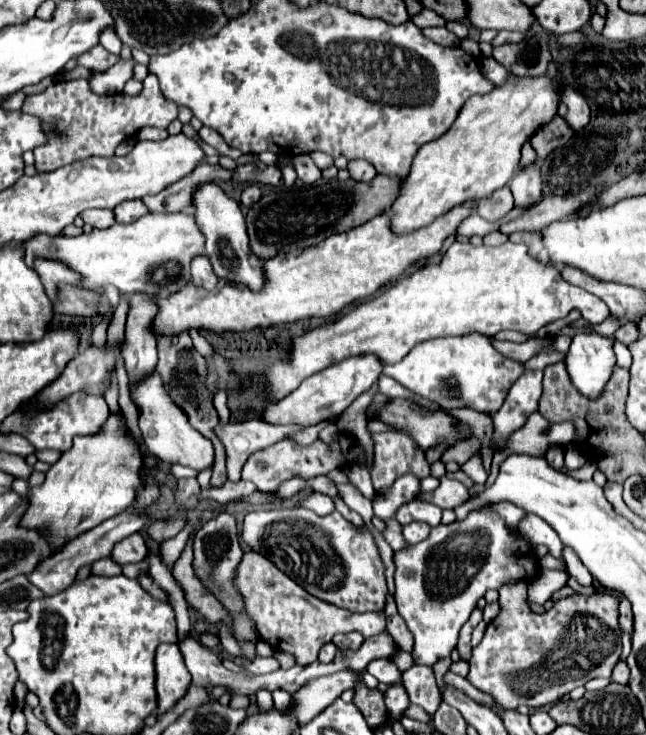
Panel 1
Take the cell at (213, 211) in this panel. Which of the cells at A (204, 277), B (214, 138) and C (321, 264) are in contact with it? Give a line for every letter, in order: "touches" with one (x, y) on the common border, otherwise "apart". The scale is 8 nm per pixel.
A: touches (211, 264)
B: apart
C: touches (244, 284)

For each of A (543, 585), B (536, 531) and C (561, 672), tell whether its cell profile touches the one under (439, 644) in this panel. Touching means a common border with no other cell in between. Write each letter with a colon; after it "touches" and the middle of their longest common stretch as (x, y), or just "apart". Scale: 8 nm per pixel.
A: touches (535, 575)
B: touches (525, 538)
C: touches (512, 580)

